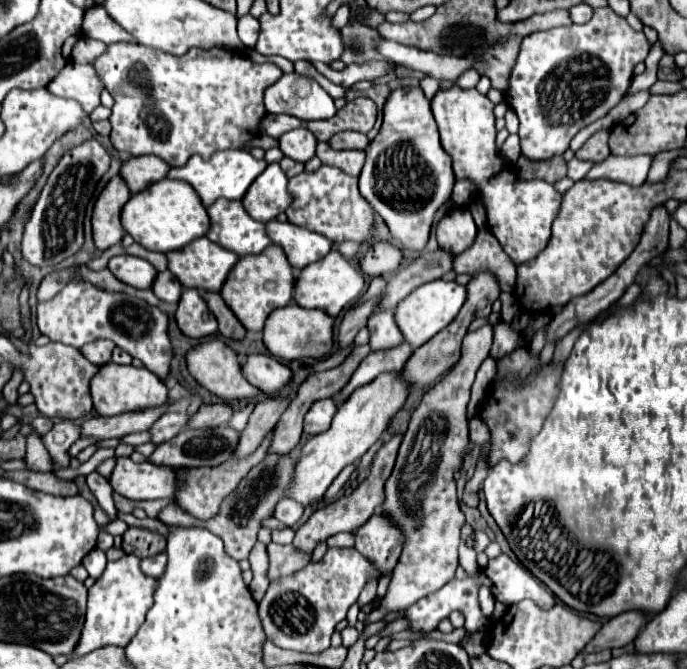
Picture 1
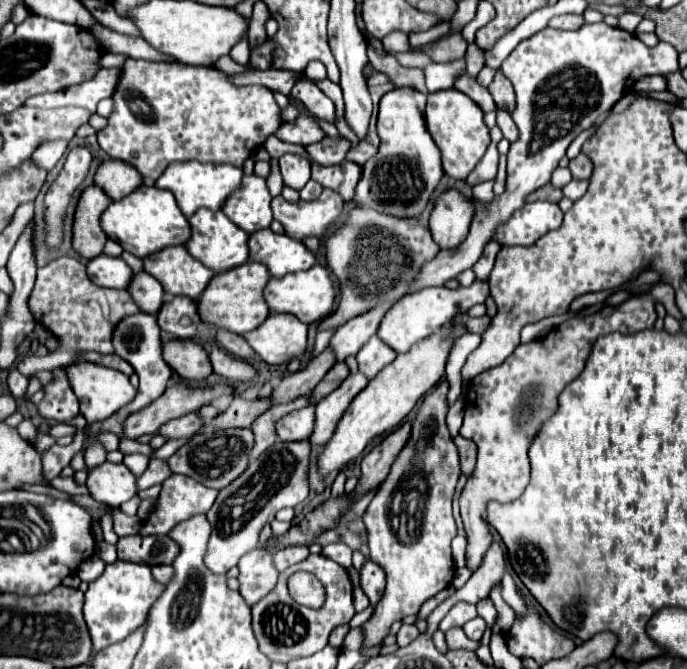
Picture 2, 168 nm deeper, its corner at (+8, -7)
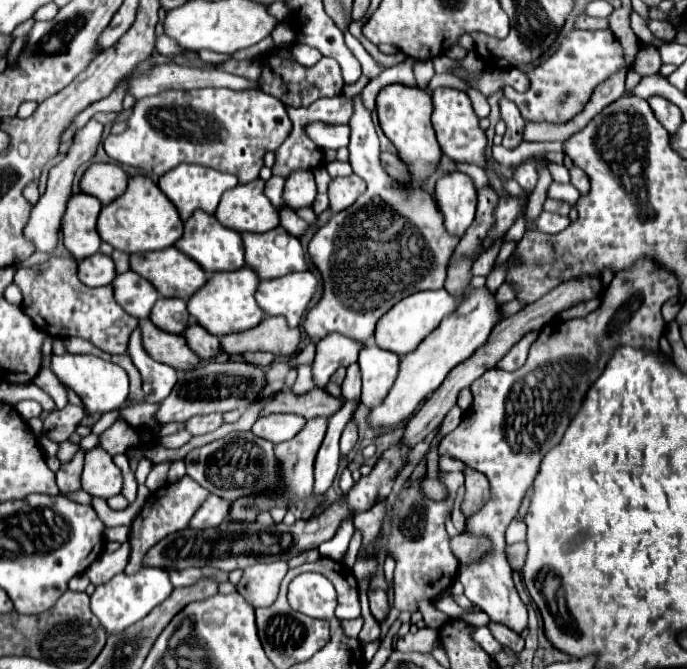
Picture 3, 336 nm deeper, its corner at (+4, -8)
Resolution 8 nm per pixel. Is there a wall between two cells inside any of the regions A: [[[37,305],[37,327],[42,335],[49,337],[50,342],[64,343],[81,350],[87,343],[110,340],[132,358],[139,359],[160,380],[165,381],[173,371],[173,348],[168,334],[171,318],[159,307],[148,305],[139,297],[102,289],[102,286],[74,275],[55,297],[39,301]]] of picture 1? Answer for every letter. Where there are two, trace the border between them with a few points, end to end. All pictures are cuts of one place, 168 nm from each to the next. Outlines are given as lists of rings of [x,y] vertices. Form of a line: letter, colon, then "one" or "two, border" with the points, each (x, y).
A: one

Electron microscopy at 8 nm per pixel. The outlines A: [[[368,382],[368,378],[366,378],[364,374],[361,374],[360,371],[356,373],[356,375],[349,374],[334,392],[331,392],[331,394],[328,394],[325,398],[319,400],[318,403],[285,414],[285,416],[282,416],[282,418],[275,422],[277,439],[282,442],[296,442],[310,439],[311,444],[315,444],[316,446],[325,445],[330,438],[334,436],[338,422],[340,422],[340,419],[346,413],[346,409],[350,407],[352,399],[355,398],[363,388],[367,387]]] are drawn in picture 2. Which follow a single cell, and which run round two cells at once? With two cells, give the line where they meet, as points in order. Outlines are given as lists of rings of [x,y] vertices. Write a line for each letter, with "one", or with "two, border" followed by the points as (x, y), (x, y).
A: two, border (314, 404), (313, 429), (309, 438)

